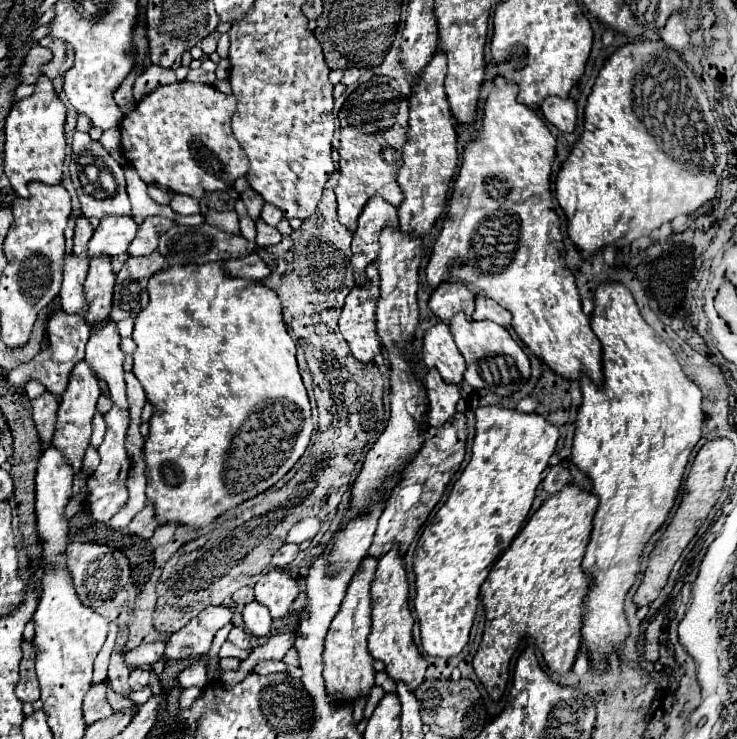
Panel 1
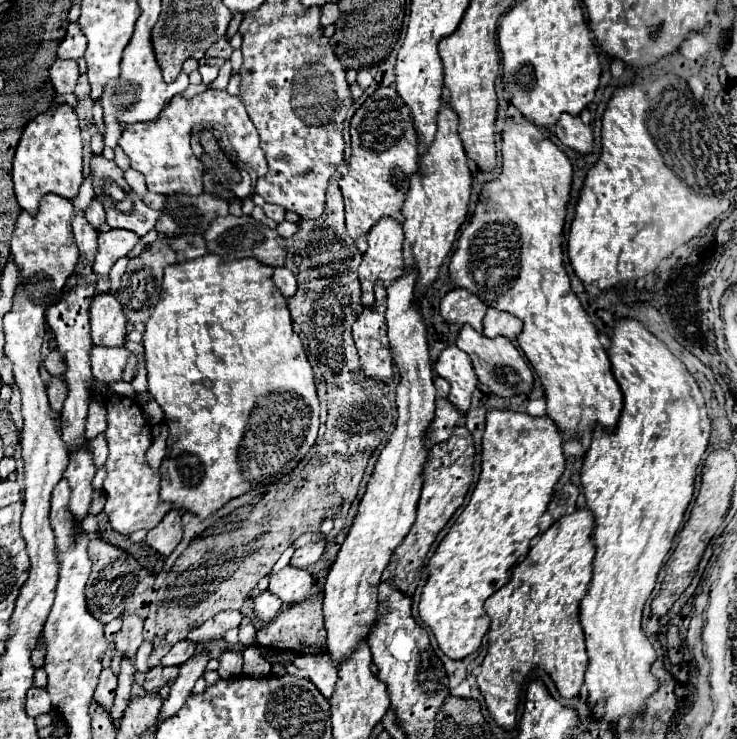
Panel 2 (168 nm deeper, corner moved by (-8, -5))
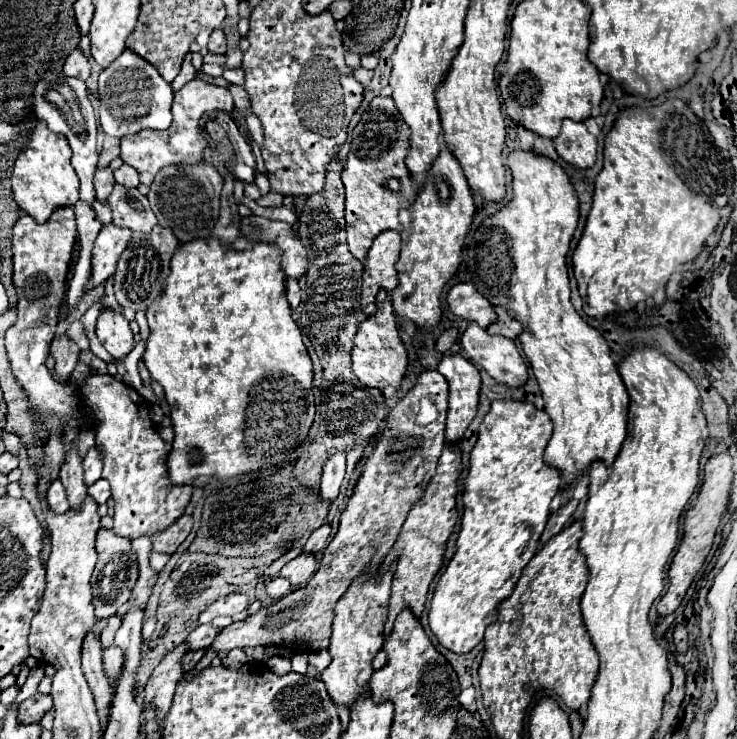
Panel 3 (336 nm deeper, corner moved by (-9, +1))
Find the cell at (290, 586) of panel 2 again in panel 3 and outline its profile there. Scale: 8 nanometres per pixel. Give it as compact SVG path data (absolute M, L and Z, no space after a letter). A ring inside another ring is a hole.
M303 552L301 556L297 556L297 558L293 558L291 562L287 562L287 564L281 568L279 576L287 578L293 588L299 588L299 586L307 584L307 582L313 578L315 572L317 572L317 560L313 558L313 554L305 554L305 552Z

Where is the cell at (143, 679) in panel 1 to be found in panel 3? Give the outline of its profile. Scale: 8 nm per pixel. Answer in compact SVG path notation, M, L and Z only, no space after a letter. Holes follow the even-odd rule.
M197 650L197 652L187 652L185 656L183 656L183 660L181 660L181 666L183 666L183 672L189 672L189 670L193 670L195 668L195 664L203 658L203 654L205 654L205 650Z

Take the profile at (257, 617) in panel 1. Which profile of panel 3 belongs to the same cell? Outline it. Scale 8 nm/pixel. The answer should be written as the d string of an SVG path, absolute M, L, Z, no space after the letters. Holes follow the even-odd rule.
M281 576L273 578L273 580L267 584L267 594L269 594L271 600L279 600L279 598L283 598L289 590L291 590L291 584L289 584L285 578L281 578Z

